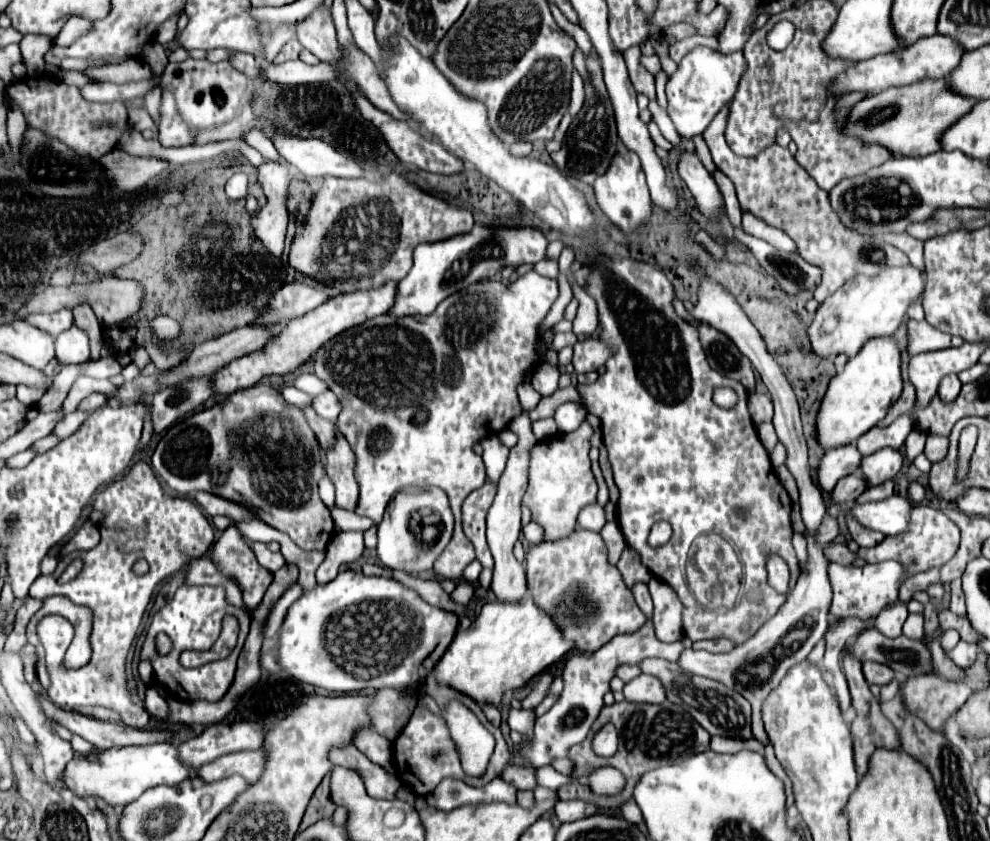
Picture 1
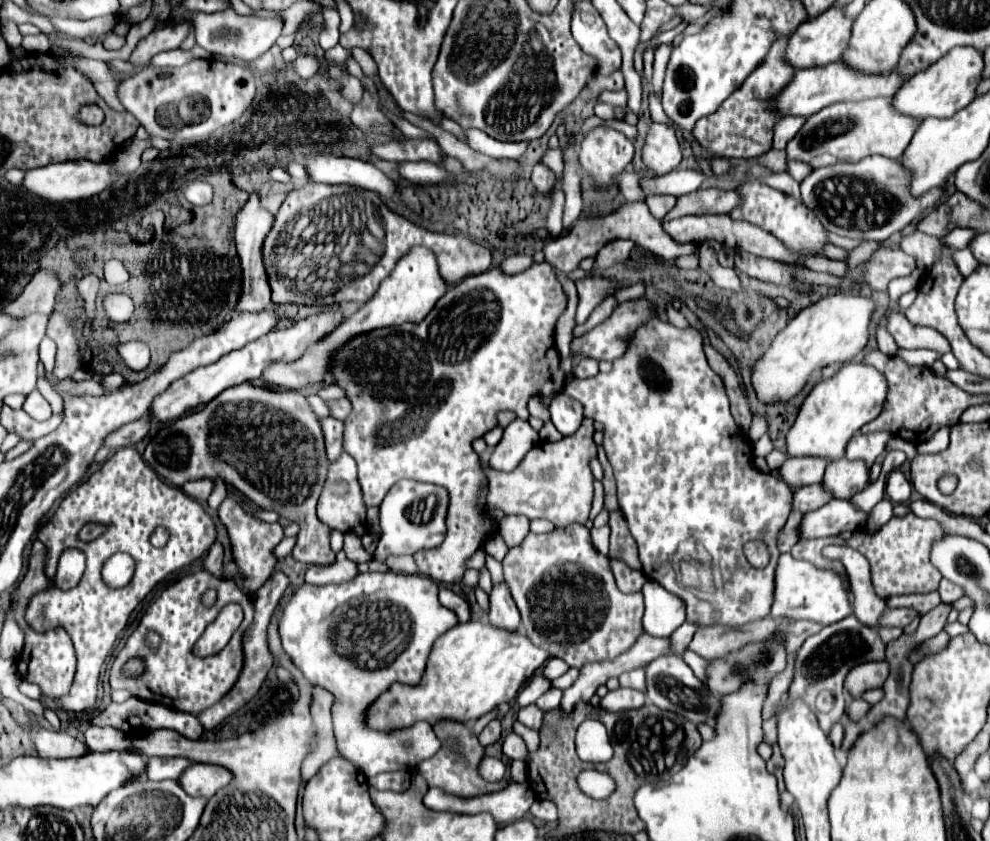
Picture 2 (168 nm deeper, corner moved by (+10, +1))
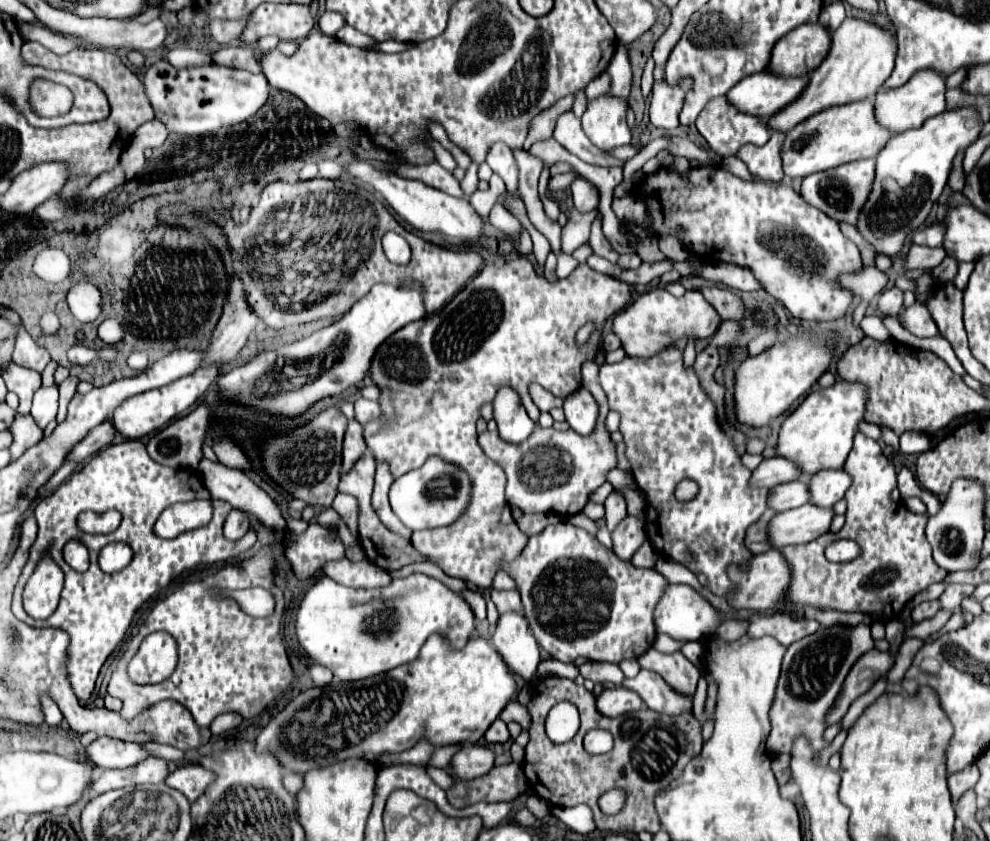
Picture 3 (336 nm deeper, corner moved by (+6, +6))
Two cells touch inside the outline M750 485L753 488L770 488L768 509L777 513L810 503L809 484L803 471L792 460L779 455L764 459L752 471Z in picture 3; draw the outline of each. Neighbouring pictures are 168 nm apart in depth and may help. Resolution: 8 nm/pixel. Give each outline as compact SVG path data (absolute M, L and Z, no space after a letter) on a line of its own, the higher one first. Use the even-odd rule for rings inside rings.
M779 455L775 458L764 459L755 470L752 471L750 485L753 488L774 488L780 484L788 484L804 478L801 468L792 460L787 460Z
M805 478L774 486L769 491L768 509L773 509L777 513L800 508L808 503L810 491L808 480Z

